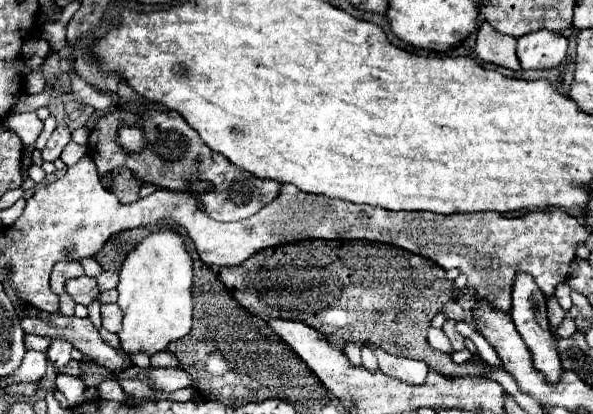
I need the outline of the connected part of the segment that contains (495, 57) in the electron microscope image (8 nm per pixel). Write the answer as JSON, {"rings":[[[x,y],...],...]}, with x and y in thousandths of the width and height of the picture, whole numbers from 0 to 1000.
{"rings":[[[821,53],[811,58],[804,77],[804,111],[801,126],[815,150],[828,150],[835,159],[848,159],[858,169],[879,169],[875,145],[868,135],[872,97],[865,87],[852,87],[831,72]]]}

